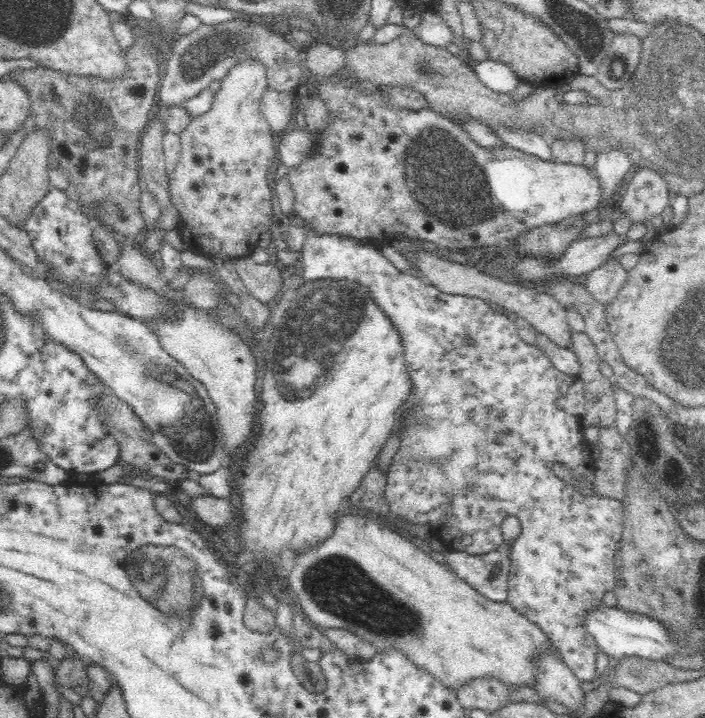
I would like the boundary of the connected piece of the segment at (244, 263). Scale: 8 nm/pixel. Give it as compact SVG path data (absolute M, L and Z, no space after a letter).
M251 256L234 260L236 271L244 282L248 293L261 303L268 304L281 294L283 278L287 270L276 260L269 260L264 264L257 264Z

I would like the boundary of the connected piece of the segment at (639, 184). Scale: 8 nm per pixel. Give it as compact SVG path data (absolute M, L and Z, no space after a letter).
M637 168L633 178L623 186L622 193L617 207L620 213L629 216L631 224L645 224L670 205L668 185L660 169Z

